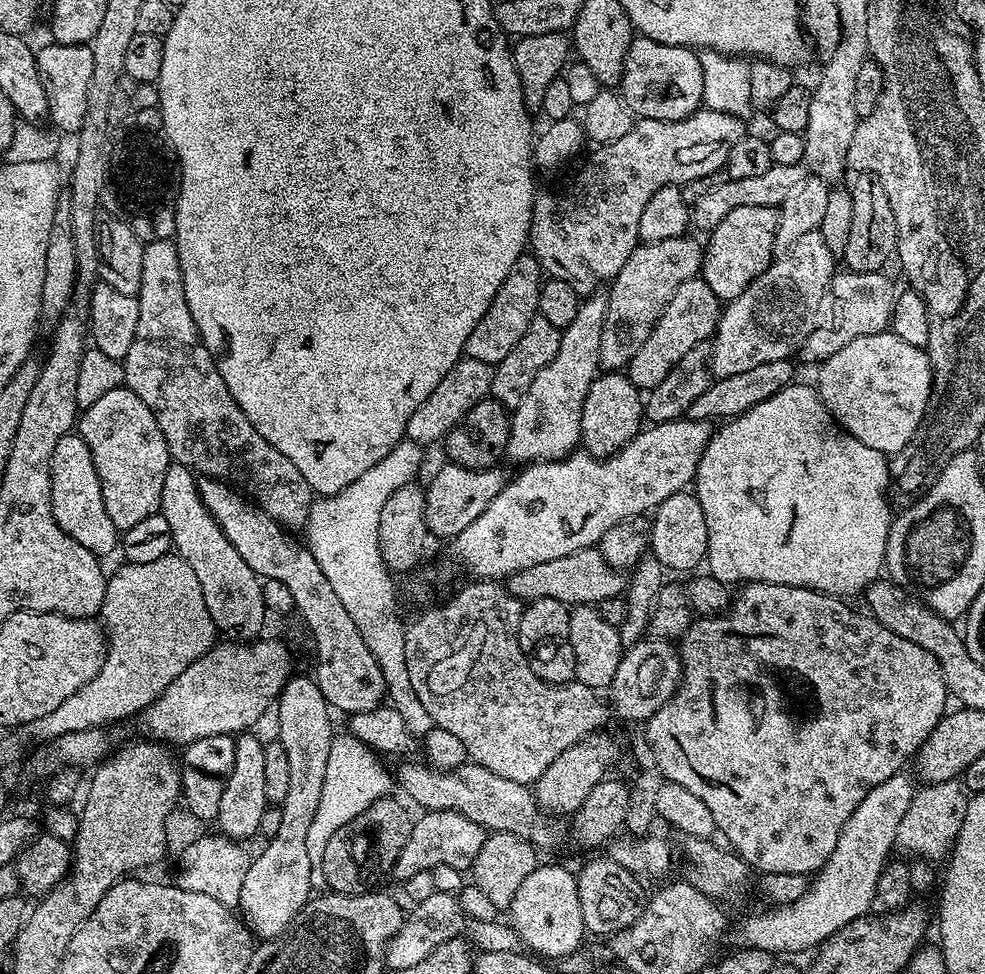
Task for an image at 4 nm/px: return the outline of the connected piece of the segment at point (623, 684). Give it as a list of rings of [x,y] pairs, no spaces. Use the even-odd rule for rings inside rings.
[[[642,638],[625,651],[618,662],[618,674],[614,674],[610,695],[610,708],[624,720],[647,722],[680,687],[682,669],[680,653],[675,643],[663,638]]]

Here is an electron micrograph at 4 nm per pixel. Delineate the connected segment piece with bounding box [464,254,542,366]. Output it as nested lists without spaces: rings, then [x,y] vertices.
[[[531,254],[520,256],[518,262],[514,262],[514,266],[510,266],[510,274],[506,274],[506,282],[502,282],[502,286],[498,286],[498,294],[494,294],[494,298],[490,302],[486,314],[482,314],[478,326],[474,326],[474,330],[470,330],[470,338],[466,338],[464,356],[474,362],[486,362],[493,366],[502,362],[502,358],[506,358],[506,354],[510,354],[510,350],[514,350],[518,338],[522,338],[522,334],[526,334],[526,326],[530,326],[530,322],[538,314],[541,283],[542,269],[536,257]]]

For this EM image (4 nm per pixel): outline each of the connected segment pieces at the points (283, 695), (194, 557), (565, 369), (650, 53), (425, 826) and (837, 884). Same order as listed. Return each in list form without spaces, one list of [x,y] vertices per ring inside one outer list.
[[[293,674],[292,677],[286,682],[286,686],[280,691],[280,699],[276,701],[274,705],[274,716],[276,712],[276,732],[275,735],[278,737],[282,750],[286,750],[286,758],[290,765],[290,791],[287,792],[286,798],[283,804],[279,805],[282,812],[282,822],[279,823],[279,831],[274,835],[267,837],[264,849],[257,854],[252,860],[252,865],[248,869],[243,869],[242,875],[238,880],[238,912],[242,917],[244,925],[248,928],[248,931],[252,933],[253,937],[259,938],[261,941],[273,940],[276,936],[281,936],[286,929],[290,927],[293,922],[296,921],[297,914],[302,911],[304,905],[308,903],[310,897],[313,895],[314,890],[310,886],[310,853],[306,851],[306,833],[310,830],[310,822],[314,822],[314,814],[318,812],[318,798],[321,797],[322,792],[322,778],[325,777],[326,772],[326,758],[330,758],[330,746],[334,739],[334,733],[332,733],[332,716],[333,713],[330,711],[330,706],[326,702],[326,698],[322,694],[322,690],[318,687],[315,679],[311,675],[300,676],[300,674]]]
[[[176,461],[169,463],[166,470],[165,481],[162,482],[162,502],[160,503],[159,515],[166,518],[166,523],[170,526],[172,535],[172,546],[175,555],[181,556],[194,570],[198,578],[198,586],[202,586],[202,594],[206,598],[206,610],[210,610],[210,618],[216,623],[217,629],[224,632],[229,641],[232,642],[251,642],[261,635],[264,628],[264,590],[261,577],[257,576],[250,566],[246,566],[244,559],[234,550],[234,545],[230,543],[230,538],[222,534],[222,526],[206,510],[206,506],[200,497],[197,477],[195,473],[184,464]]]
[[[593,294],[581,303],[578,314],[570,326],[560,333],[558,354],[534,378],[526,398],[511,413],[512,429],[508,439],[507,459],[527,466],[541,460],[562,460],[577,451],[582,430],[582,406],[593,380],[601,371],[600,346],[602,322],[606,322],[607,295]]]
[[[635,37],[623,64],[620,93],[621,99],[639,119],[681,121],[699,111],[703,103],[703,70],[699,55],[690,48]]]
[[[450,810],[425,811],[420,815],[424,816],[417,815],[412,821],[410,838],[406,838],[406,846],[402,846],[402,854],[398,854],[396,864],[390,873],[391,879],[403,882],[414,878],[414,874],[431,872],[432,868],[438,866],[471,869],[478,850],[482,850],[486,829],[478,826],[478,822],[470,822],[466,814],[458,814]]]
[[[901,770],[886,778],[886,782],[878,782],[878,786],[858,802],[858,810],[850,814],[846,826],[842,826],[842,834],[838,834],[834,854],[830,854],[823,868],[815,873],[802,898],[793,904],[771,907],[770,912],[761,916],[748,916],[741,924],[731,925],[730,940],[732,936],[737,949],[757,948],[773,954],[812,950],[859,916],[867,916],[873,911],[872,904],[877,903],[879,874],[896,848],[898,825],[902,823],[906,810],[910,810],[910,802],[918,791],[917,785],[912,785],[913,777],[906,773]]]

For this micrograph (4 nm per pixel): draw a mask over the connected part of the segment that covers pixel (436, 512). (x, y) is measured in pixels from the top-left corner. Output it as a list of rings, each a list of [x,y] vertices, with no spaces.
[[[451,462],[444,465],[436,472],[436,477],[424,488],[426,498],[426,526],[433,537],[445,536],[451,538],[462,534],[494,498],[503,490],[506,483],[503,467],[487,468],[486,470],[470,470]]]

